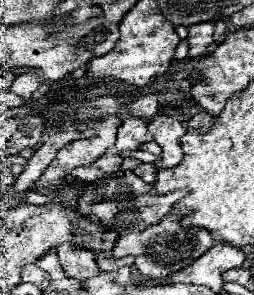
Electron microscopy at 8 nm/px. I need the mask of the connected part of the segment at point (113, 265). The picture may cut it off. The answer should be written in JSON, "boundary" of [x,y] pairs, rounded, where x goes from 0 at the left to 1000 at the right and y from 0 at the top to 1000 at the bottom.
{"boundary":[[[390,854],[378,861],[378,885],[398,919],[461,919],[480,898],[520,898],[528,871],[488,871],[488,878],[453,878],[433,854]]]}

